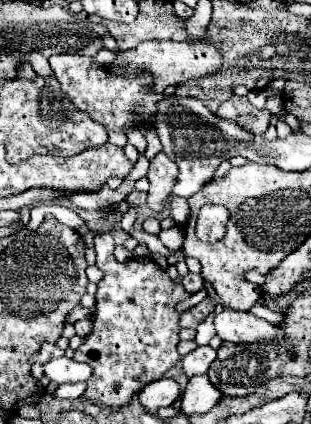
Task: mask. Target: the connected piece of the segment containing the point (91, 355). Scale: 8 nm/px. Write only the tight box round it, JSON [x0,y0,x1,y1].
[75,234,191,408]

